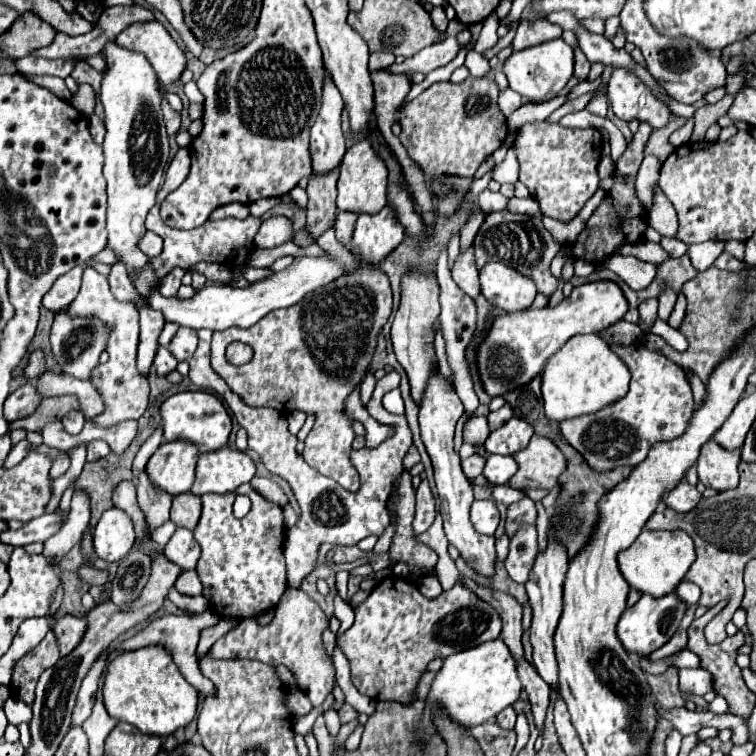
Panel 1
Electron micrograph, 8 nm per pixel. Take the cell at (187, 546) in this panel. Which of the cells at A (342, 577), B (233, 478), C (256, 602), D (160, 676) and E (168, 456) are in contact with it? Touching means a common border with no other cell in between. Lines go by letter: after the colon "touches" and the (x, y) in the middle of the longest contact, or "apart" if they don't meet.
A: apart
B: apart
C: touches (199, 546)
D: apart
E: apart

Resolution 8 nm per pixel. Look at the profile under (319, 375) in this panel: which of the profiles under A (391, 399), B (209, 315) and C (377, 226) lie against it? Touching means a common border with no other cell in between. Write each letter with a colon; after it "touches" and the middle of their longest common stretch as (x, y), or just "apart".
A: apart
B: touches (280, 308)
C: touches (369, 263)

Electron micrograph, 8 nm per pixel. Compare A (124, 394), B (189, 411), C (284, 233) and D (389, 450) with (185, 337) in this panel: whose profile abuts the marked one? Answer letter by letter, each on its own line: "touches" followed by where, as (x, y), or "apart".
A: apart
B: apart
C: apart
D: touches (197, 345)

